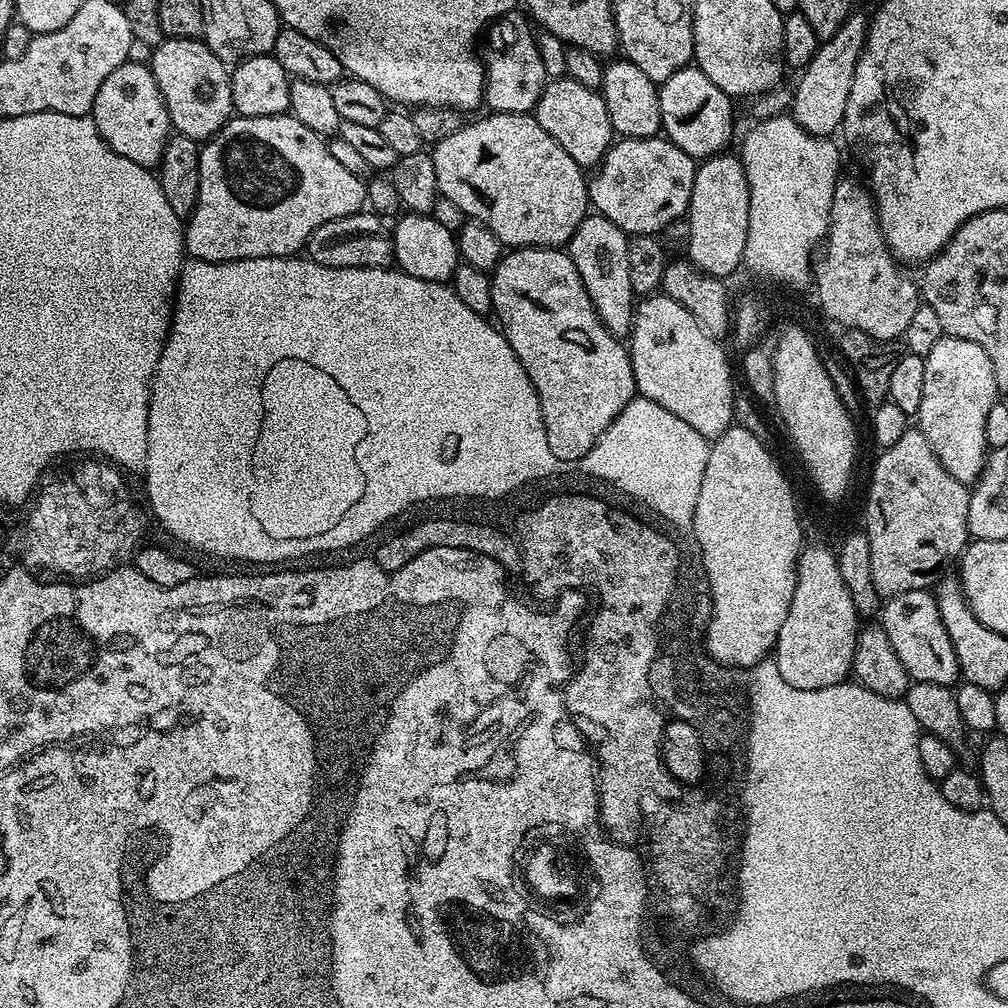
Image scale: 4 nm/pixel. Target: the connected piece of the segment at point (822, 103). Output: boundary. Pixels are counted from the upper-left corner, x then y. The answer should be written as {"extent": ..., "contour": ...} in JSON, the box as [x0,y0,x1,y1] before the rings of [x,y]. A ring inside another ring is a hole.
{"extent":[790,10,869,137],"contour":[[[859,10],[849,14],[846,22],[842,22],[838,34],[823,41],[812,61],[799,73],[800,81],[796,84],[796,92],[794,88],[790,96],[790,115],[798,122],[798,126],[802,126],[802,130],[806,130],[812,136],[831,137],[832,131],[835,128],[837,131],[843,125],[846,98],[850,98],[850,86],[854,82],[854,70],[858,66],[858,58],[864,49],[864,39],[868,36],[868,21],[869,17],[863,16]]]}

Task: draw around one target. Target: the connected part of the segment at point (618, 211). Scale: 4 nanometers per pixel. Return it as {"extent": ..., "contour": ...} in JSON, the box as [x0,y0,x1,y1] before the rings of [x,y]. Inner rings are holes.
{"extent":[588,134,698,234],"contour":[[[657,134],[646,138],[620,138],[613,142],[588,180],[591,207],[624,233],[659,234],[687,213],[698,164],[674,142]]]}

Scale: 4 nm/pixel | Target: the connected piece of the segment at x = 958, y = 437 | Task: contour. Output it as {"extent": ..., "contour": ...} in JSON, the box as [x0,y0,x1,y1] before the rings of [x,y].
{"extent":[918,334,998,486],"contour":[[[947,334],[935,344],[934,350],[930,350],[930,354],[924,357],[924,365],[926,366],[926,382],[922,382],[922,406],[918,413],[919,430],[926,438],[926,442],[930,442],[930,446],[938,458],[938,462],[942,462],[944,469],[954,478],[958,478],[958,482],[971,486],[979,480],[980,471],[984,468],[984,461],[990,451],[986,442],[986,414],[990,414],[990,406],[998,403],[998,396],[996,396],[998,395],[998,389],[996,387],[996,379],[994,378],[994,366],[990,366],[990,358],[986,354],[986,350],[982,350],[982,346],[978,346],[978,342],[966,342],[966,338],[954,338]]]}

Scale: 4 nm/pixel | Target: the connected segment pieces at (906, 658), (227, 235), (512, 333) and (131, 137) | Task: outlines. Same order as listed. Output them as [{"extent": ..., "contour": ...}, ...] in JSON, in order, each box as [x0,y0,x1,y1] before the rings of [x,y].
[{"extent":[878,589,960,686],"contour":[[[929,589],[910,590],[906,594],[887,597],[878,613],[878,623],[886,630],[890,646],[894,646],[898,659],[902,666],[906,666],[913,681],[938,682],[949,686],[957,683],[960,676],[958,658],[954,654],[950,634],[946,634],[946,626],[942,626],[936,597]]]},{"extent":[184,114,366,263],"contour":[[[291,114],[266,117],[244,117],[233,115],[228,123],[221,126],[212,139],[203,142],[198,162],[198,198],[192,211],[187,217],[184,230],[184,247],[187,255],[193,260],[222,263],[224,260],[245,260],[246,258],[274,258],[275,256],[295,256],[307,245],[310,234],[318,230],[326,222],[334,222],[334,218],[355,216],[366,204],[366,184],[363,179],[350,170],[344,169],[330,154],[325,137],[320,136],[309,126],[304,125]]]},{"extent":[490,248,637,460],"contour":[[[513,248],[501,255],[490,279],[492,312],[538,394],[549,448],[560,460],[581,460],[637,395],[632,357],[625,341],[612,336],[598,318],[590,294],[586,294],[586,286],[582,286],[582,278],[567,251],[560,248]]]},{"extent":[90,62,170,170],"contour":[[[129,62],[118,66],[98,90],[90,109],[98,134],[122,158],[138,162],[149,170],[155,169],[162,158],[162,150],[170,135],[168,110],[158,82],[147,63]]]}]

